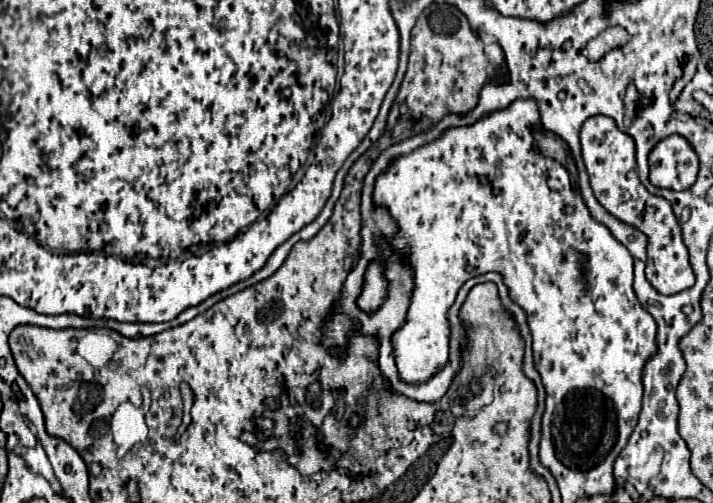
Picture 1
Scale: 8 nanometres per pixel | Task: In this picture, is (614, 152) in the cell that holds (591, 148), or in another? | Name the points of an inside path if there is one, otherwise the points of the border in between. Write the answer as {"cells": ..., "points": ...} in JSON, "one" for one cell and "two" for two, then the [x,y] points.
{"cells":"one","points":[[602,151]]}

